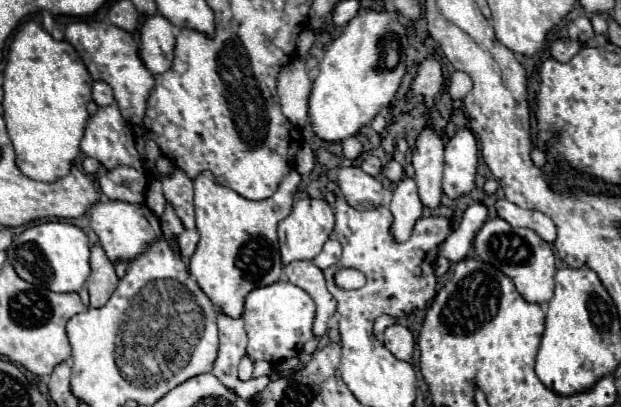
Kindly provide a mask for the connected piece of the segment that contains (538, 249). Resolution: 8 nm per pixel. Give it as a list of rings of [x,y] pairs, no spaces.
[[[490,218],[474,236],[474,256],[480,262],[496,266],[502,274],[512,278],[516,290],[526,302],[546,304],[554,294],[554,252],[548,242],[544,242],[536,232],[528,228],[512,228],[502,218]]]

